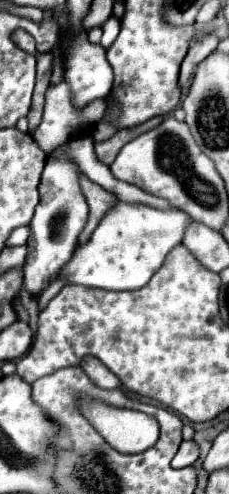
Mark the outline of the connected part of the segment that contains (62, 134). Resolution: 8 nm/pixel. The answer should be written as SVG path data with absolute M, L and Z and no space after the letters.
M64 82L52 84L46 92L46 106L42 122L32 130L32 138L48 154L50 146L60 146L78 132L82 126L98 124L104 116L106 100L94 100L82 112L70 104L70 92Z

